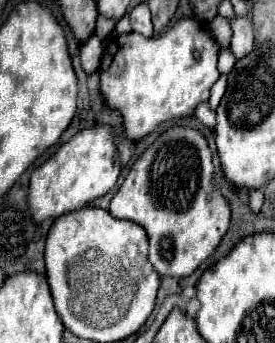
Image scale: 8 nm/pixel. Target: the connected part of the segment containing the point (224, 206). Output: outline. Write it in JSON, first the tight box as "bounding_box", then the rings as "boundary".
{"bounding_box":[109,125,229,277],"boundary":[[[175,125],[167,131],[163,131],[151,147],[147,147],[145,153],[139,155],[139,159],[133,163],[129,175],[121,183],[119,191],[113,195],[109,213],[115,219],[127,219],[133,223],[139,223],[149,237],[149,261],[155,267],[155,271],[165,277],[187,277],[191,275],[201,261],[205,261],[215,247],[219,245],[221,237],[225,235],[229,227],[229,203],[217,191],[217,185],[213,181],[213,163],[211,163],[211,149],[207,145],[207,139],[203,137],[201,131]]]}

